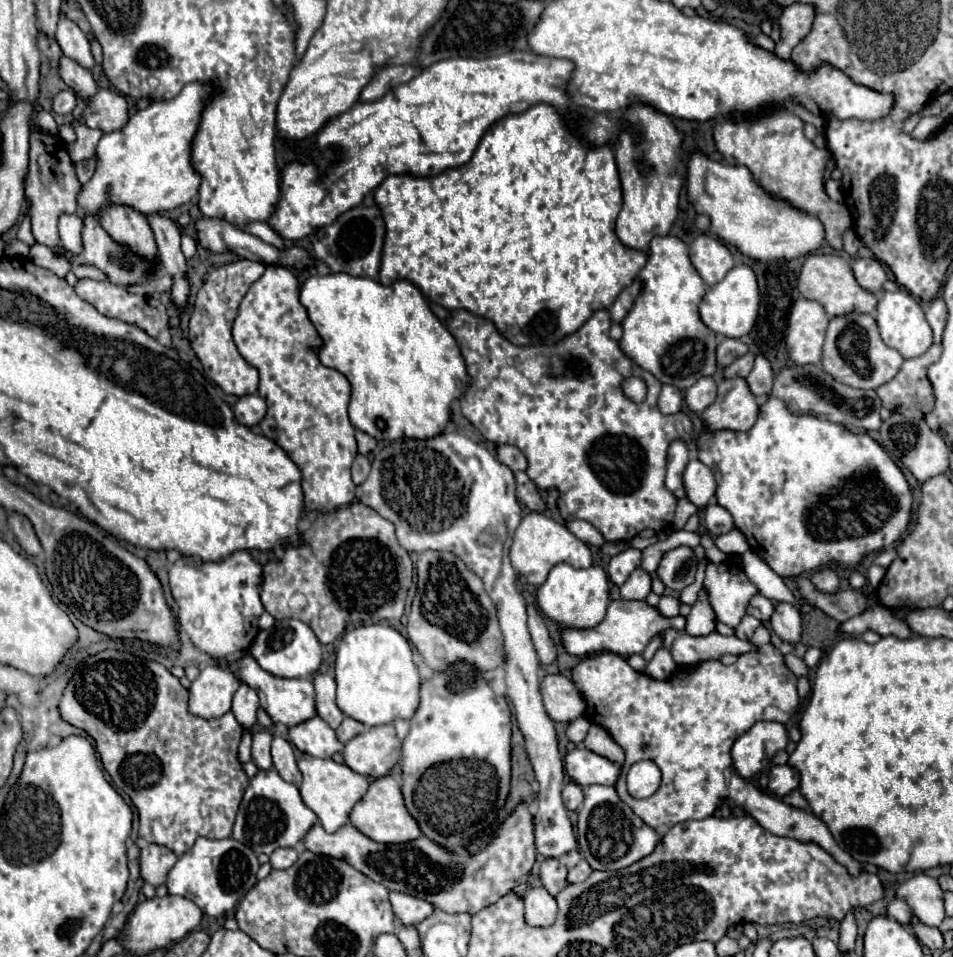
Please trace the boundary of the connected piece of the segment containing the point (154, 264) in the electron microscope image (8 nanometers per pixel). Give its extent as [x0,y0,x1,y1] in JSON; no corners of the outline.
[58,217,160,287]

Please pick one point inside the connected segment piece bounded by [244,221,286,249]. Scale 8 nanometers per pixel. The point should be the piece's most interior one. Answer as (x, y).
(263, 230)

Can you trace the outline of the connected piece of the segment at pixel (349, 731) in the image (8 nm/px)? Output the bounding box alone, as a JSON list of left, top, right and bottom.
[336,717,366,743]

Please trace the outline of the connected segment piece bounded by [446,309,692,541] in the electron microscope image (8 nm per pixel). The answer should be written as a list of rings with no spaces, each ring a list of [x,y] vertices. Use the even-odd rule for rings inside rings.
[[[464,309],[452,311],[446,327],[458,341],[468,373],[472,375],[472,385],[460,401],[464,417],[488,441],[496,445],[516,445],[526,455],[526,473],[538,489],[556,487],[560,491],[558,509],[564,521],[584,519],[592,523],[606,541],[632,541],[642,529],[654,529],[656,533],[670,529],[676,497],[664,485],[666,455],[672,441],[692,439],[692,421],[686,413],[662,415],[658,411],[656,399],[662,383],[620,353],[618,341],[608,337],[610,323],[610,313],[602,309],[562,341],[532,347],[516,347],[504,341],[492,321]],[[626,377],[640,377],[646,383],[648,395],[644,403],[638,405],[622,393],[622,381]]]

